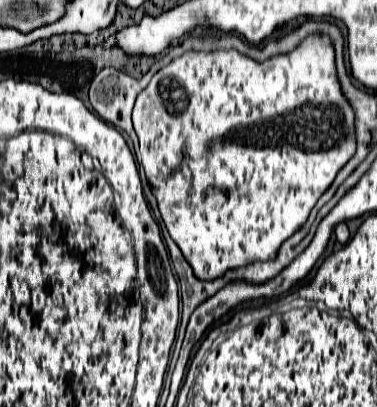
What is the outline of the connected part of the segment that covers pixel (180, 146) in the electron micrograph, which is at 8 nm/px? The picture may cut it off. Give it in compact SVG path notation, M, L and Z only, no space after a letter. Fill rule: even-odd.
M307 37L295 51L273 57L265 63L257 63L237 51L221 51L221 53L185 53L183 57L173 59L167 67L159 69L151 83L137 95L135 107L133 107L133 127L139 137L141 147L141 167L145 169L147 181L153 187L153 195L157 199L163 223L171 235L171 239L177 243L177 247L183 251L185 259L193 267L193 273L197 273L199 279L215 279L217 275L223 275L227 269L235 269L241 265L247 265L251 261L267 261L273 259L279 245L291 237L305 221L321 193L333 183L337 171L353 157L355 153L355 133L353 133L353 109L349 109L349 103L345 101L337 77L335 77L335 53L333 45L327 37Z

